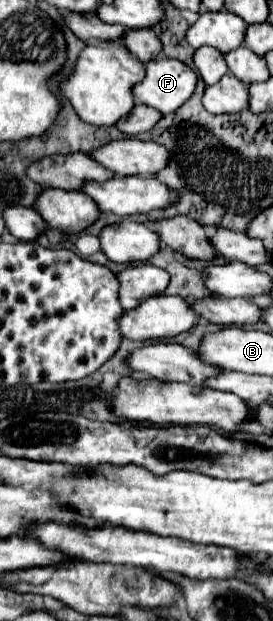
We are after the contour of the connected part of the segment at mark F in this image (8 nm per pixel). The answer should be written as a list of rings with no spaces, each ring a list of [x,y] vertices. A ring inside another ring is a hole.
[[[157,57],[147,63],[145,71],[145,79],[133,85],[133,97],[137,103],[155,107],[159,113],[175,111],[195,91],[195,71],[177,59]]]

